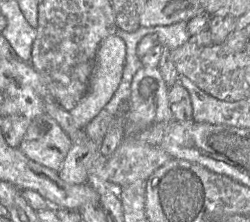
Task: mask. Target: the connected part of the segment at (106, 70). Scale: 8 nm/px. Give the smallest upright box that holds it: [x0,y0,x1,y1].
[68,34,126,130]

